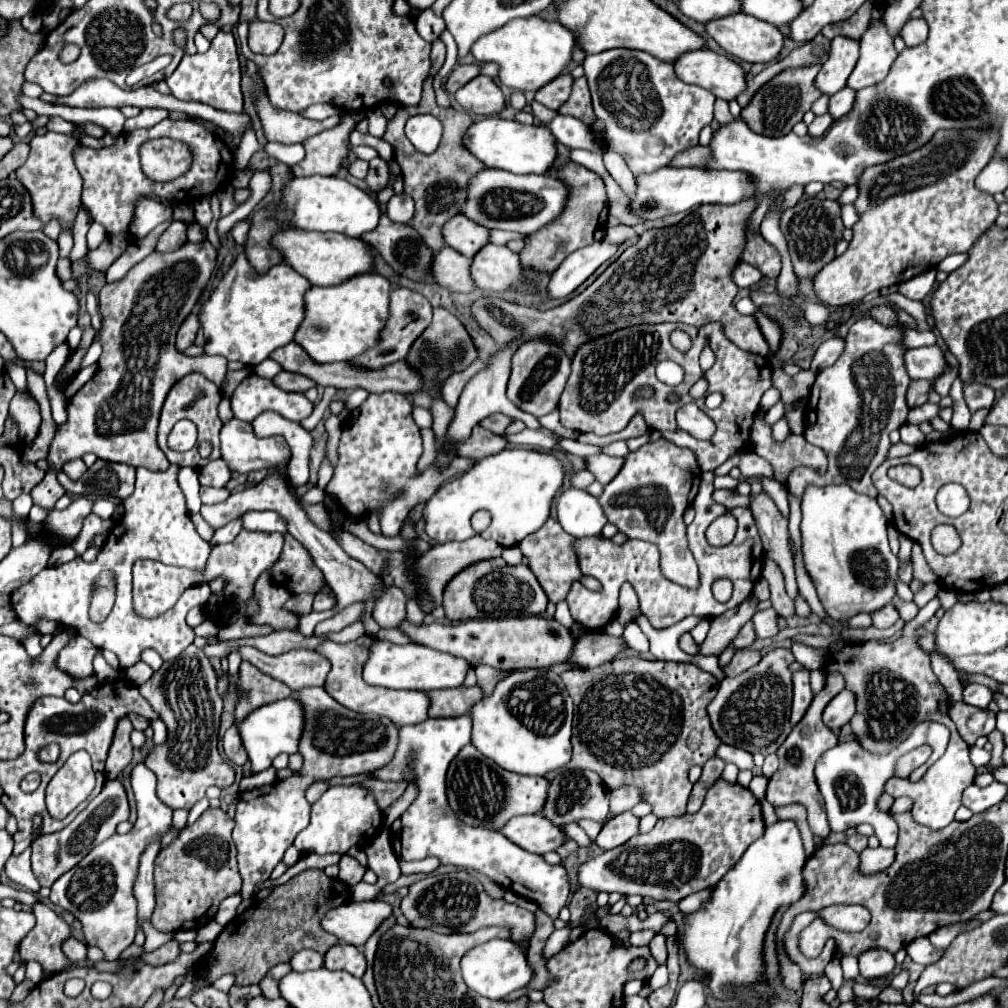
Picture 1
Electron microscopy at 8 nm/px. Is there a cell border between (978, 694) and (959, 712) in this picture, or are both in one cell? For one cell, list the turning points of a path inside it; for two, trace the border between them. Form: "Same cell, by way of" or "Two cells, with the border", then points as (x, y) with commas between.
Two cells, with the border (963, 701), (966, 702), (968, 705), (979, 707), (980, 709), (987, 709)

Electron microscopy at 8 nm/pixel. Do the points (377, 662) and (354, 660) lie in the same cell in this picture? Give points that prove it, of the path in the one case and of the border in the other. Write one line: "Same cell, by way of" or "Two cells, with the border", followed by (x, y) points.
Two cells, with the border (376, 639), (372, 645), (368, 661), (364, 663), (362, 673), (364, 681), (368, 685), (388, 689), (427, 692)

